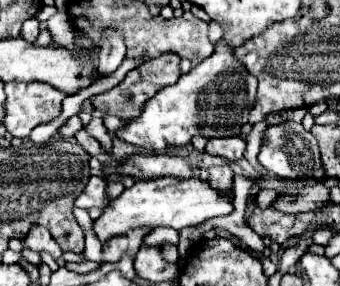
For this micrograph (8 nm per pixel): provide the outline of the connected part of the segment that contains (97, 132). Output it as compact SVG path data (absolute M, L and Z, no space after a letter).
M92 117L90 123L86 126L86 130L90 130L90 134L102 144L102 148L104 148L106 152L112 150L112 136L108 134L108 130L104 128L104 124L100 118Z

